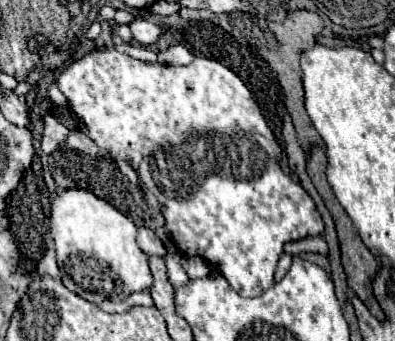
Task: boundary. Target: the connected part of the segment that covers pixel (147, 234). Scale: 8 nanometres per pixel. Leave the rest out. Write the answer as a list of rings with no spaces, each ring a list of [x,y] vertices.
[[[138,228],[136,242],[138,242],[138,246],[142,248],[144,254],[156,254],[156,256],[164,256],[166,254],[166,248],[164,248],[162,240],[150,228]]]

